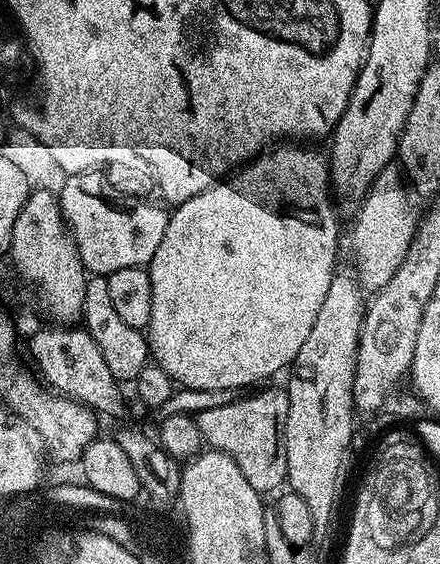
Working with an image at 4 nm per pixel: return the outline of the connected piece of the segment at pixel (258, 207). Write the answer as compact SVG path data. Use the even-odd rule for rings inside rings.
M275 144L259 153L253 161L241 166L233 175L216 185L210 185L200 195L192 195L192 199L170 213L164 239L160 239L160 247L156 247L156 255L152 255L148 266L152 279L152 315L148 326L148 344L153 364L164 367L164 371L179 386L188 389L246 391L266 383L261 381L276 376L282 368L285 370L293 366L296 355L300 355L300 347L304 347L304 339L308 339L308 331L312 331L312 323L316 323L316 315L320 315L324 295L328 295L328 287L336 272L334 260L338 257L338 213L334 210L336 201L332 196L330 162L323 150L321 153L306 145L309 144Z

